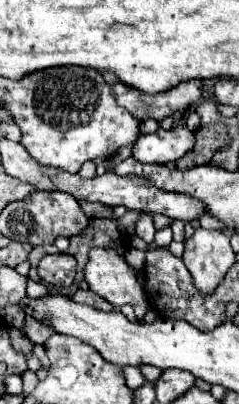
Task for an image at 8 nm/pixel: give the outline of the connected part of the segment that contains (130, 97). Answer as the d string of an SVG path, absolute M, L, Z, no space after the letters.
M102 72L104 80L112 86L116 94L116 102L126 108L130 114L134 114L136 120L144 122L148 118L162 120L166 116L172 116L174 112L186 112L190 106L194 106L202 96L202 80L190 80L182 82L176 88L160 94L144 94L136 88L130 88L114 76L114 72Z

